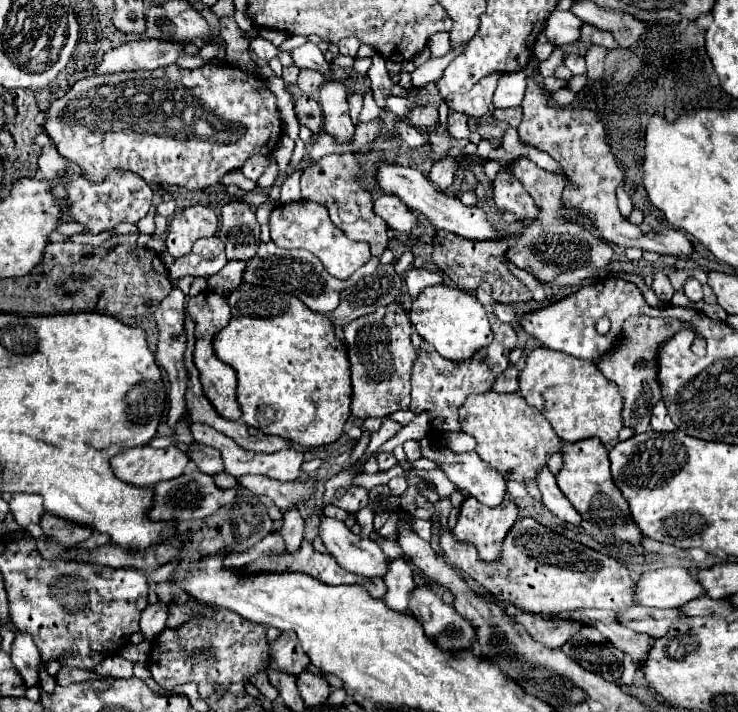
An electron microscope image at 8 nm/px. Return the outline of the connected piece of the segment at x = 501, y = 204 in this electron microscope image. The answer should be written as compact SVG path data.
M503 166L499 170L493 184L495 184L493 202L499 212L509 210L523 224L529 224L535 218L537 208L533 204L533 198L525 192L525 188L517 182L517 178L511 174L511 170L507 166Z

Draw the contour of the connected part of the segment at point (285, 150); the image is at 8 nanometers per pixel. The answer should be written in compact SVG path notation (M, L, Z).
M283 134L283 136L281 136L281 140L279 140L279 146L275 146L275 150L273 150L275 160L277 160L277 164L279 164L279 170L281 170L281 172L285 172L285 170L287 170L287 164L289 164L289 160L291 160L293 148L295 148L293 140L289 140L289 136L285 136L285 134Z

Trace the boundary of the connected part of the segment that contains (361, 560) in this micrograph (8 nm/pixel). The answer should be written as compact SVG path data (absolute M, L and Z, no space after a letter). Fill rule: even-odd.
M321 518L319 538L341 568L361 576L383 576L389 558L369 536L355 536L341 520Z

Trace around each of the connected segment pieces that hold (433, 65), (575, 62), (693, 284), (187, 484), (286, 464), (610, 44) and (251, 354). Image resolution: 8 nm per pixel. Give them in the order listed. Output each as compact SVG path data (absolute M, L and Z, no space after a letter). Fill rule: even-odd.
M467 44L459 46L459 50L449 50L449 52L447 52L445 56L441 56L441 58L431 58L431 62L425 62L423 66L415 68L415 70L411 72L411 82L413 82L413 86L415 86L415 88L421 88L421 86L425 86L425 84L429 84L429 82L439 80L441 74L443 74L443 70L445 70L445 66L447 66L453 58L457 58L457 56L465 50L465 46L467 46Z
M571 54L565 58L565 66L573 72L573 74L585 74L585 58Z
M689 278L689 280L685 282L683 292L685 292L685 296L687 296L689 300L693 300L693 302L703 300L703 290L701 290L701 284L699 284L695 278Z
M197 468L187 470L179 478L159 482L157 486L153 486L153 492L155 492L155 506L149 512L153 520L169 520L169 518L203 520L203 518L215 514L221 506L229 504L233 500L233 496L235 496L235 488L231 488L231 490L219 488L209 474L203 474Z
M191 424L191 434L193 438L199 442L199 444L207 444L207 446L213 446L221 452L223 456L223 462L225 462L225 472L231 474L231 476L243 476L243 474L261 474L261 476L269 476L273 480L281 480L281 482L291 482L299 476L299 468L303 464L303 452L291 448L291 450L279 450L279 452L273 452L273 454L263 454L263 452L247 452L247 450L241 450L231 438L227 438L225 434L213 430L211 426L205 426L205 424Z
M591 24L581 26L581 38L579 40L585 42L585 44L599 44L599 46L605 46L605 48L617 48L617 42L611 36L611 32L599 30L599 28L591 26Z
M241 284L227 298L233 318L213 338L215 356L237 372L237 400L243 410L241 420L261 430L291 440L299 446L325 446L335 442L349 420L351 374L343 342L333 332L329 316L309 310L299 298L253 284Z

